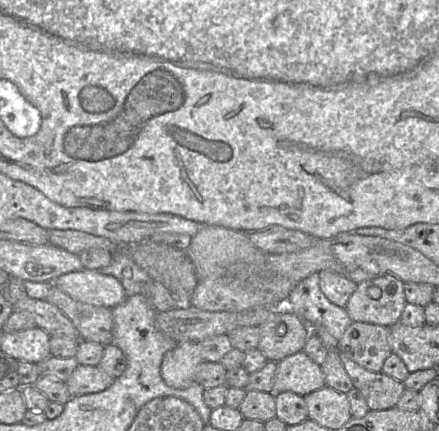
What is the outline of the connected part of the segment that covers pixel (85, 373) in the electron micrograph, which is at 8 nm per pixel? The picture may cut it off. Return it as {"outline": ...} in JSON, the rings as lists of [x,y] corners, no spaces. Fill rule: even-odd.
{"outline":[[[79,364],[65,381],[71,397],[105,390],[115,378],[104,372],[98,365]]]}

